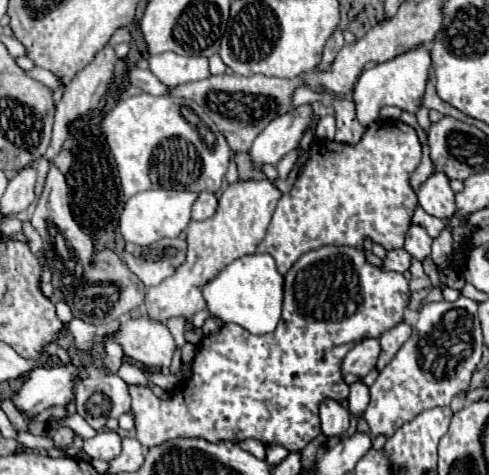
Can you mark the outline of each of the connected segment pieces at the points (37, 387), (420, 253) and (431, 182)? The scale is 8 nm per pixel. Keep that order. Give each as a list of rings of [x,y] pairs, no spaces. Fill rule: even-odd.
[[[43,366],[27,374],[23,386],[13,394],[15,408],[33,422],[37,414],[51,406],[67,406],[73,398],[75,366]]]
[[[411,226],[409,232],[407,232],[407,238],[405,238],[405,250],[419,262],[423,262],[425,258],[431,256],[431,242],[433,238],[425,232],[425,228],[421,226]]]
[[[433,172],[429,176],[429,180],[421,186],[417,198],[419,198],[419,206],[427,214],[437,216],[441,220],[451,218],[451,214],[455,212],[455,194],[453,194],[445,174]]]

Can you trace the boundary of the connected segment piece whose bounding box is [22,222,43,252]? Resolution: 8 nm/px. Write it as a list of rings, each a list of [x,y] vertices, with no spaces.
[[[30,222],[23,223],[22,233],[29,238],[29,247],[32,252],[39,252],[42,248],[42,239],[40,235],[36,232]]]

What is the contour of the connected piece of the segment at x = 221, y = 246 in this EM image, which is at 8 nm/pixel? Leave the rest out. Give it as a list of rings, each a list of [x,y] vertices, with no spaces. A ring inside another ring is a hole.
[[[233,182],[229,184],[221,198],[219,208],[215,216],[195,222],[191,220],[187,226],[187,256],[185,262],[175,270],[171,278],[165,278],[159,286],[153,286],[147,290],[145,298],[145,310],[151,320],[167,324],[169,318],[185,318],[191,320],[199,310],[207,306],[203,298],[203,286],[219,274],[225,266],[229,266],[235,258],[241,258],[245,254],[253,254],[257,250],[257,244],[263,240],[267,226],[271,222],[275,202],[281,198],[281,192],[273,188],[271,182]]]

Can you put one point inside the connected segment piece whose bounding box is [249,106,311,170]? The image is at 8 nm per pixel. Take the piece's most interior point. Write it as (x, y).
(283, 134)

